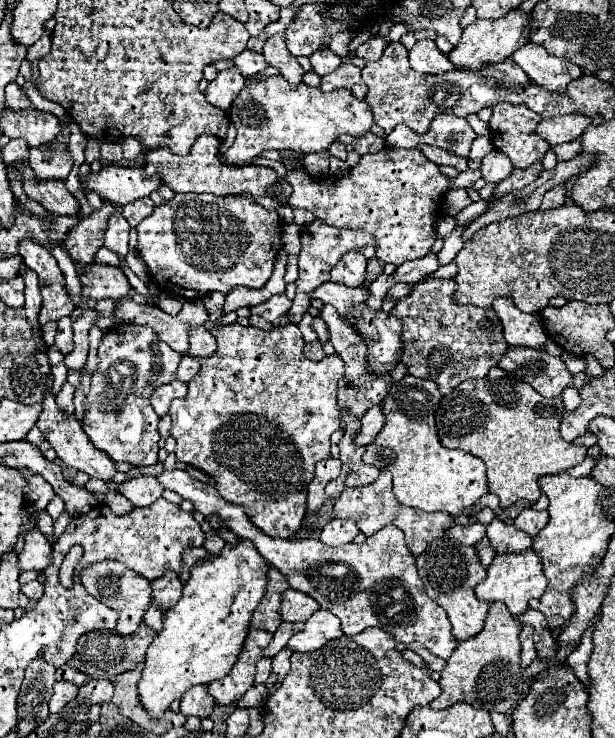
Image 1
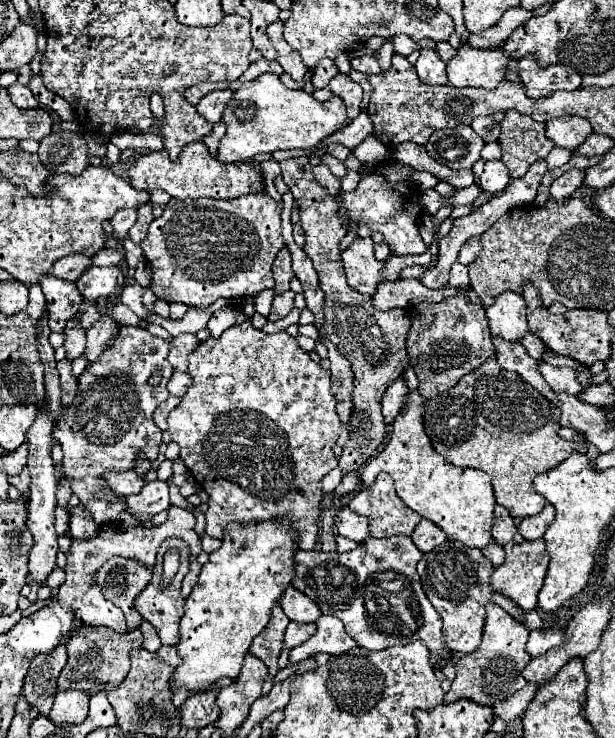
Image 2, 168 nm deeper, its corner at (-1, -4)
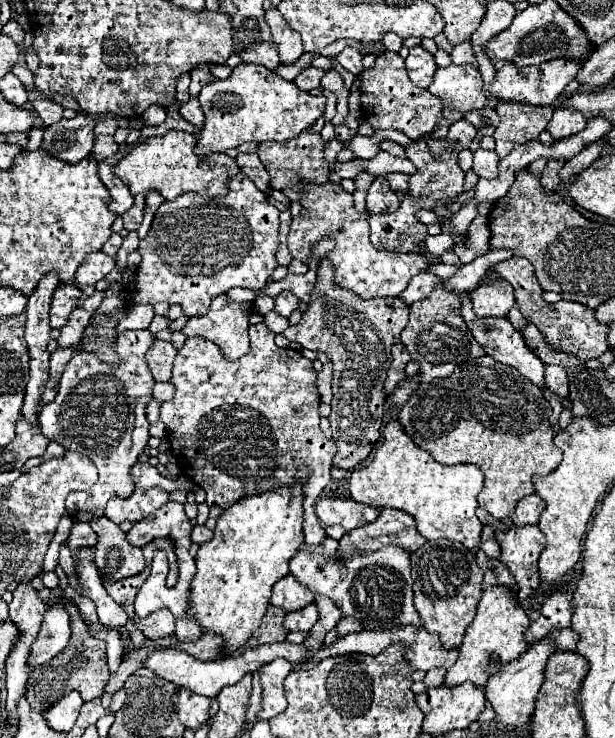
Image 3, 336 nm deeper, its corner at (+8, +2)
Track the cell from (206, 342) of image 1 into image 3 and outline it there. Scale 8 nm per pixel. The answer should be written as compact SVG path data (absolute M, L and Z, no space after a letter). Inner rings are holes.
M155 340L153 346L147 350L147 366L157 382L167 382L171 378L171 368L177 350L171 342Z

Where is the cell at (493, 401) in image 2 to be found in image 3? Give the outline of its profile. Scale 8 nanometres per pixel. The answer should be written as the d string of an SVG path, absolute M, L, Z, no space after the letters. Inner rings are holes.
M491 356L465 362L457 366L447 378L419 384L407 404L399 412L399 424L405 434L423 450L427 450L439 464L475 464L483 470L485 486L477 496L481 508L493 518L505 518L515 508L517 500L535 492L531 478L551 474L561 462L561 450L553 444L553 428L549 424L551 406L543 392L527 382L515 368L495 362Z

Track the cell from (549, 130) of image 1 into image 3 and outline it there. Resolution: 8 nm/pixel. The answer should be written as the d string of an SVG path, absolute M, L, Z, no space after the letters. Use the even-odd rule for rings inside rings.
M557 108L553 112L551 122L547 124L547 130L555 140L559 140L581 132L585 126L587 126L587 118L581 112L575 112L571 108Z

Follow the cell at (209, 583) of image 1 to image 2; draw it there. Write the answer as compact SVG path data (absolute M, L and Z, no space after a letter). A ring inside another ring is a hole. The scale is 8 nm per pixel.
M284 520L260 524L230 524L222 546L202 566L198 582L184 604L180 640L176 644L182 664L170 676L170 688L204 692L220 678L236 678L256 634L264 630L272 606L294 576L296 534Z

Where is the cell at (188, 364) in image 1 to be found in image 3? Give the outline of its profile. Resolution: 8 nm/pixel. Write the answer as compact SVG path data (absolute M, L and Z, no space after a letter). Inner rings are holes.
M157 382L153 388L153 398L157 398L159 402L171 400L173 394L175 394L175 388L171 386L171 382Z

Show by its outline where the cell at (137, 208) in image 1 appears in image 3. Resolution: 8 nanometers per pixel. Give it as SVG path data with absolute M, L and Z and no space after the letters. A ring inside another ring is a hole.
M137 194L135 196L135 204L121 216L123 222L125 222L125 230L137 230L137 226L141 224L143 220L143 208L145 208L145 196L143 194Z

